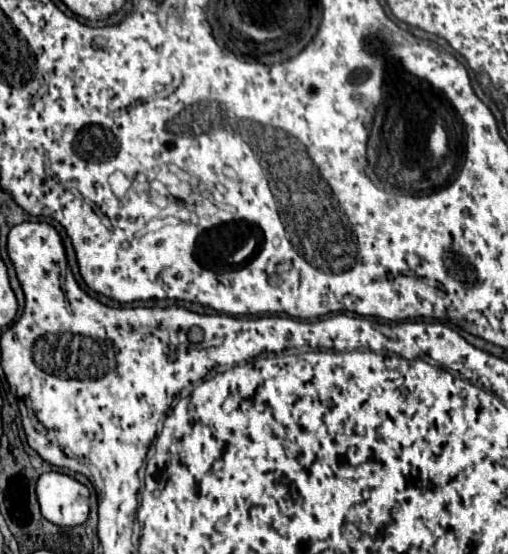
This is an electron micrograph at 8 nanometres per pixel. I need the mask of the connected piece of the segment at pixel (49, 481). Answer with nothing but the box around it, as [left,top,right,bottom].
[37,471,89,527]

